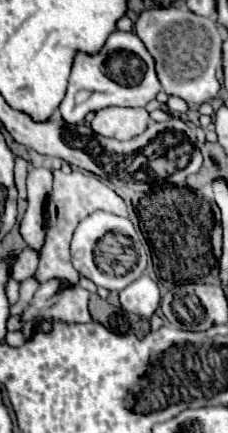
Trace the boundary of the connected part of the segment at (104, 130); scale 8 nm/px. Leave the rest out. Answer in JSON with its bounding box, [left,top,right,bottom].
[92,106,150,140]

